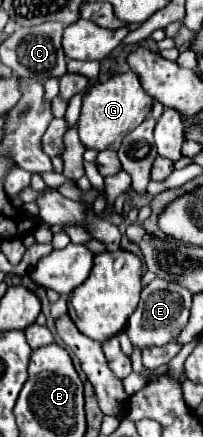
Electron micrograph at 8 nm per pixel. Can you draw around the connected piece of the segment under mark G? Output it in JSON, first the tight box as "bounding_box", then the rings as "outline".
{"bounding_box":[78,71,154,149],"outline":[[[132,71],[116,73],[106,81],[98,81],[92,85],[82,97],[82,113],[78,119],[78,137],[86,149],[118,149],[124,135],[136,129],[146,113],[150,111],[154,99],[142,89],[138,77]]]}

